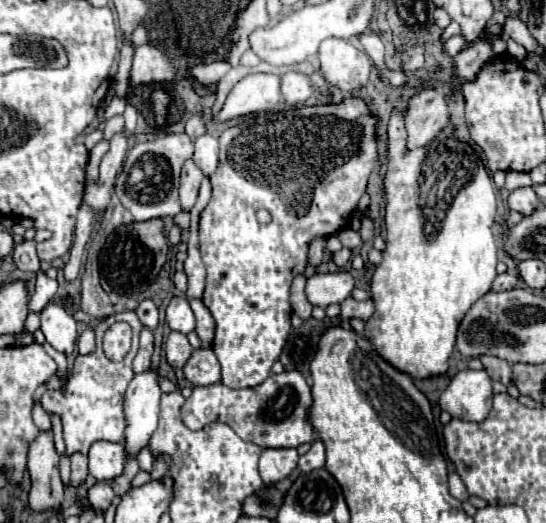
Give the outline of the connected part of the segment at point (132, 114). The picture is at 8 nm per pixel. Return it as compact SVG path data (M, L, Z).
M127 104L123 116L125 116L125 128L123 128L123 132L131 136L133 130L135 130L135 124L137 124L137 110L131 104Z

